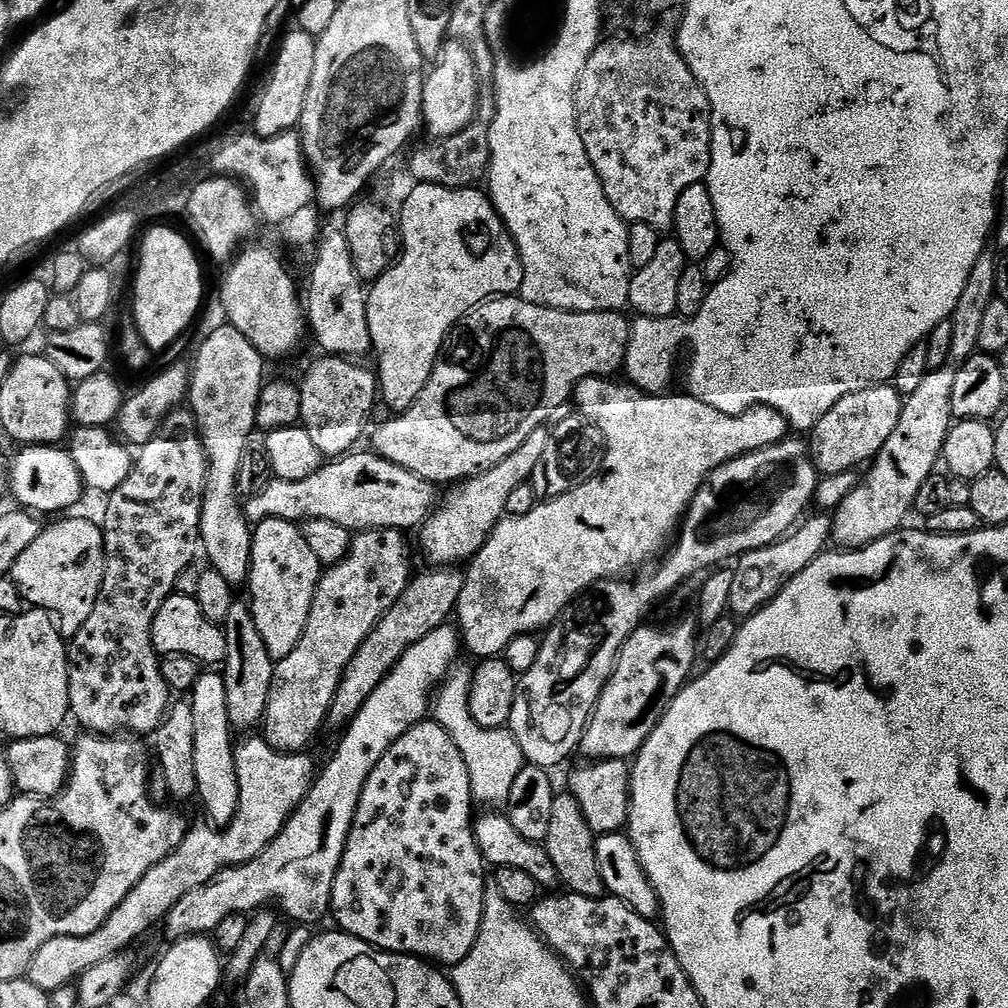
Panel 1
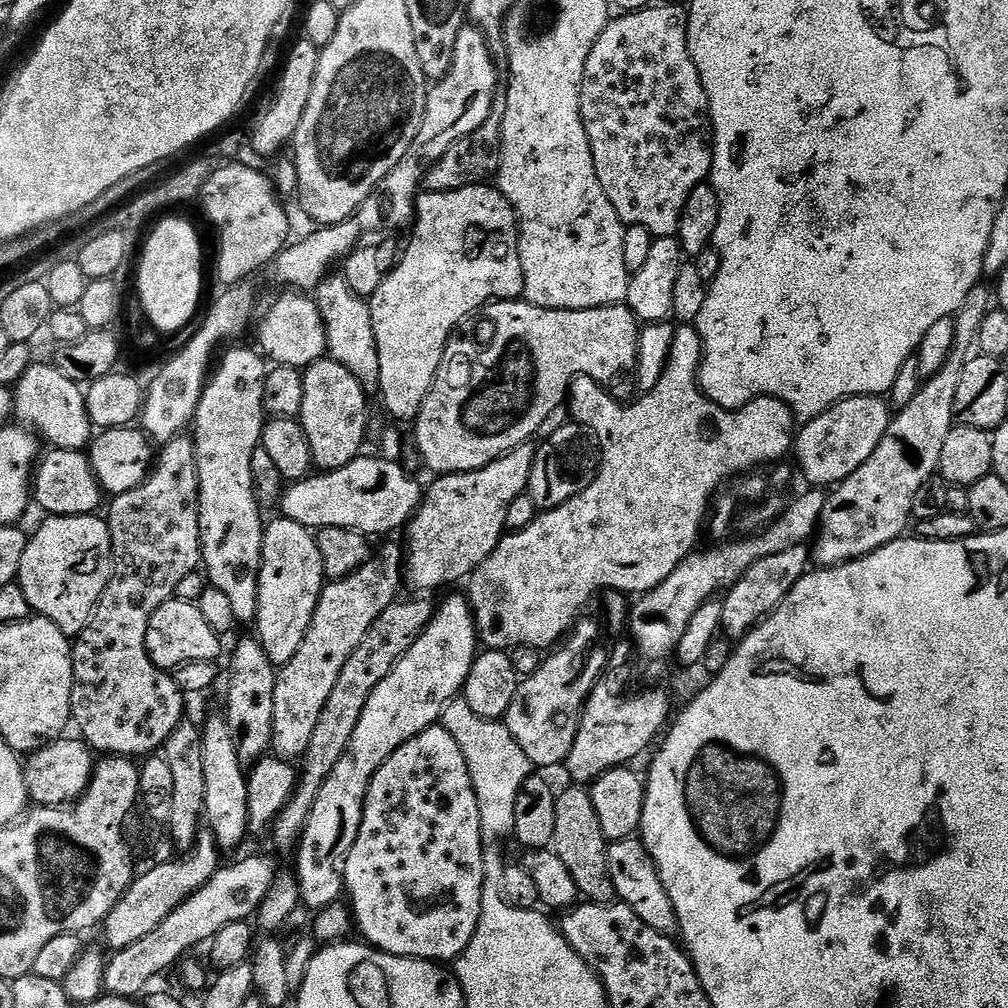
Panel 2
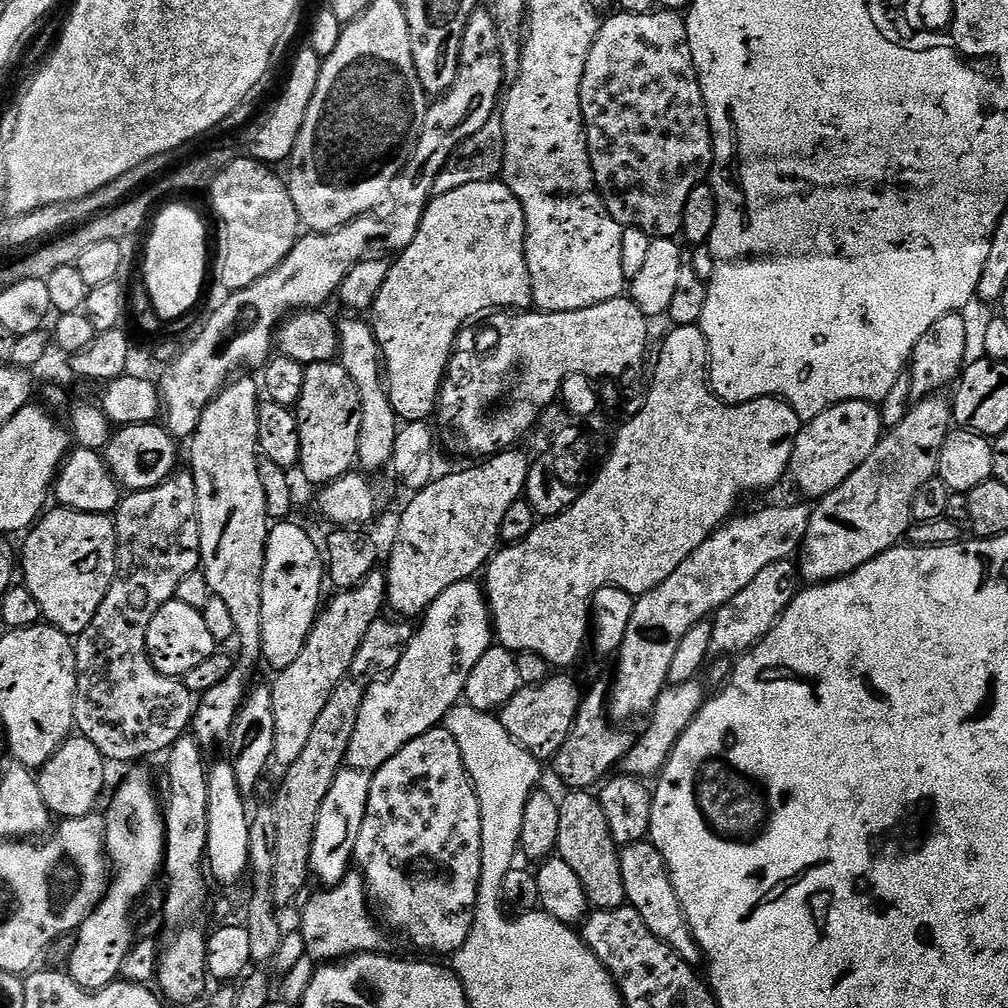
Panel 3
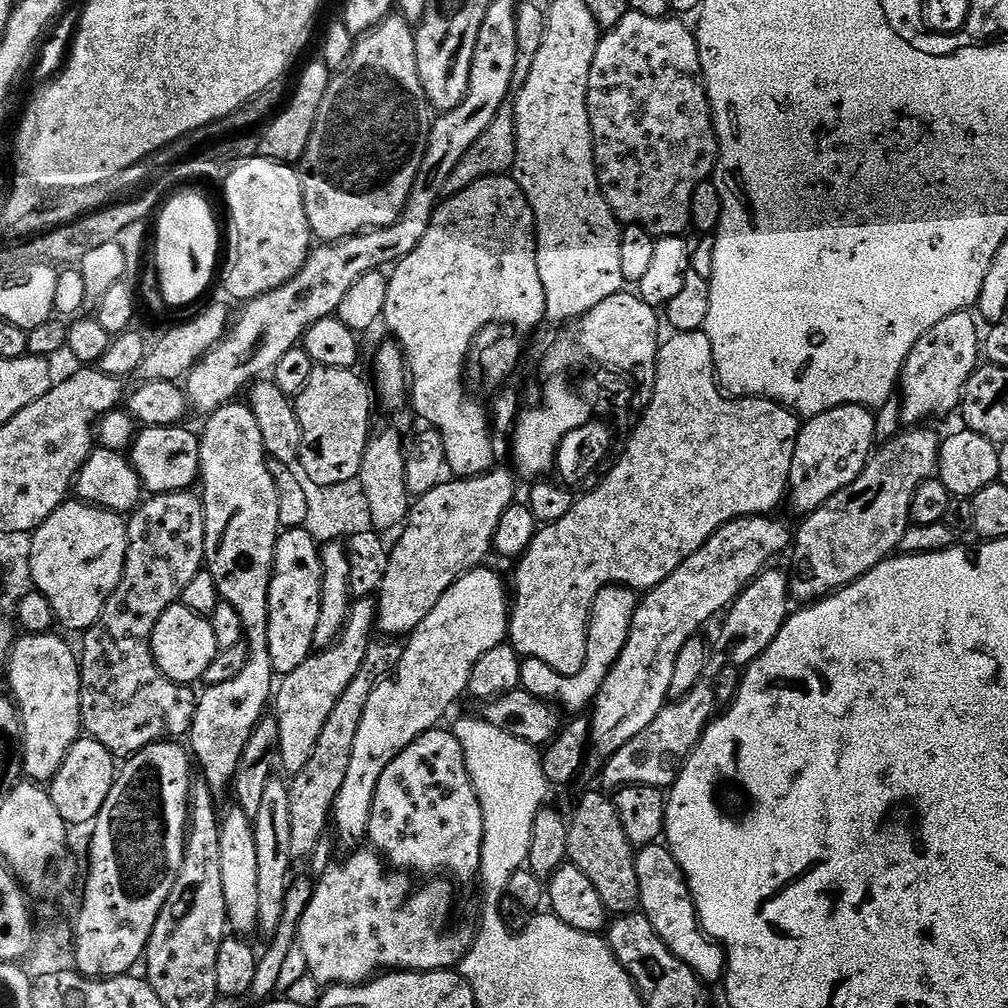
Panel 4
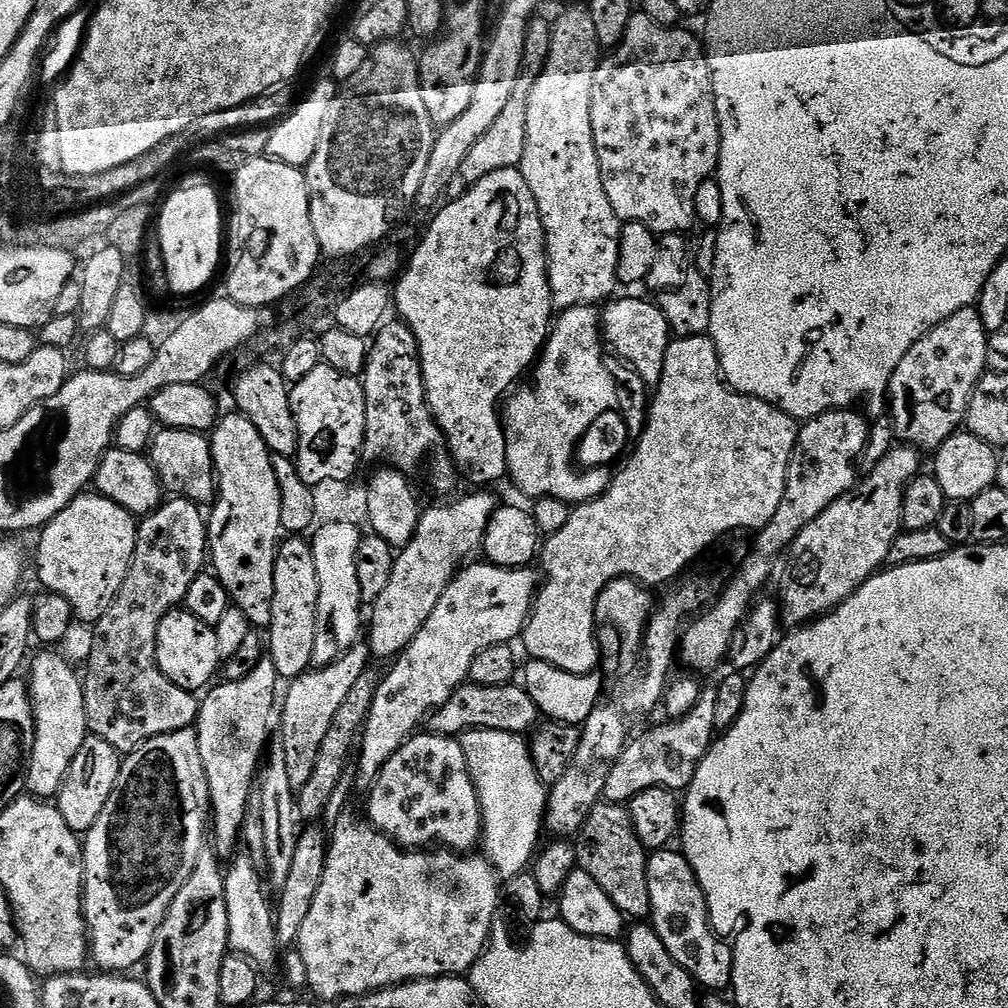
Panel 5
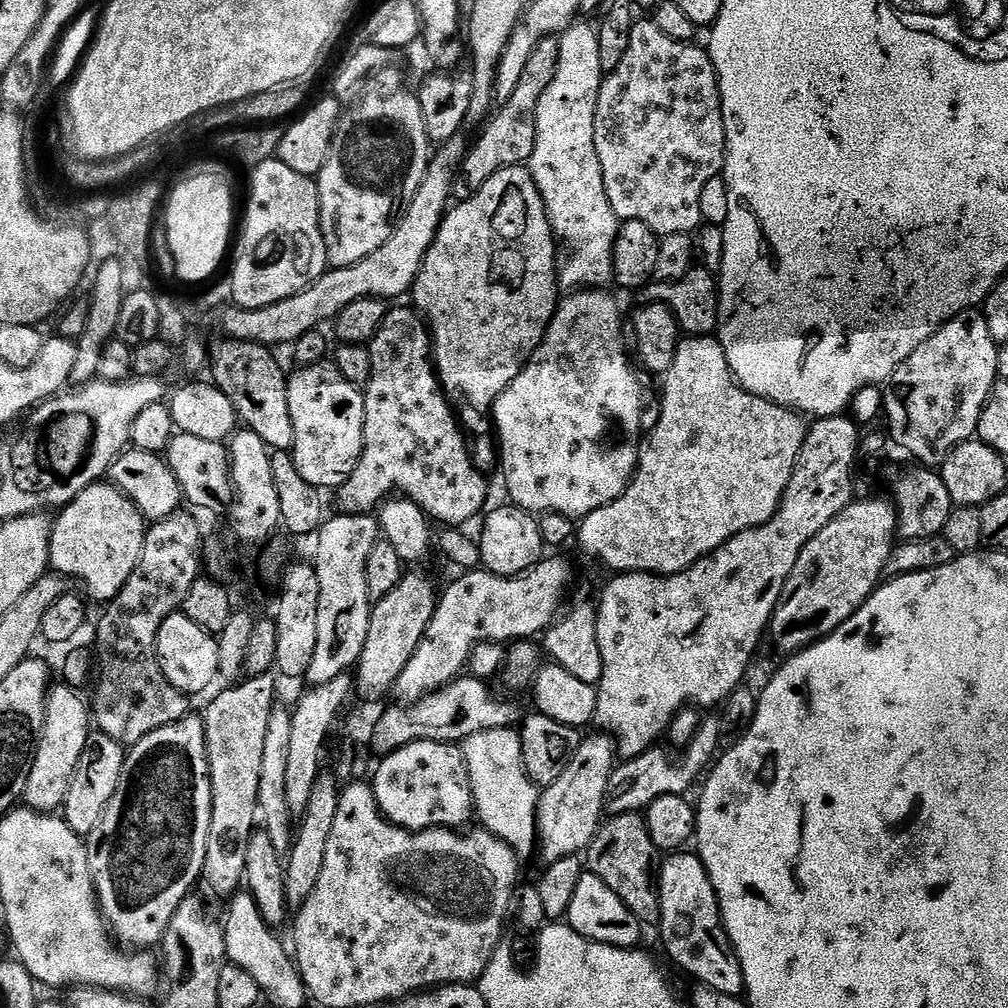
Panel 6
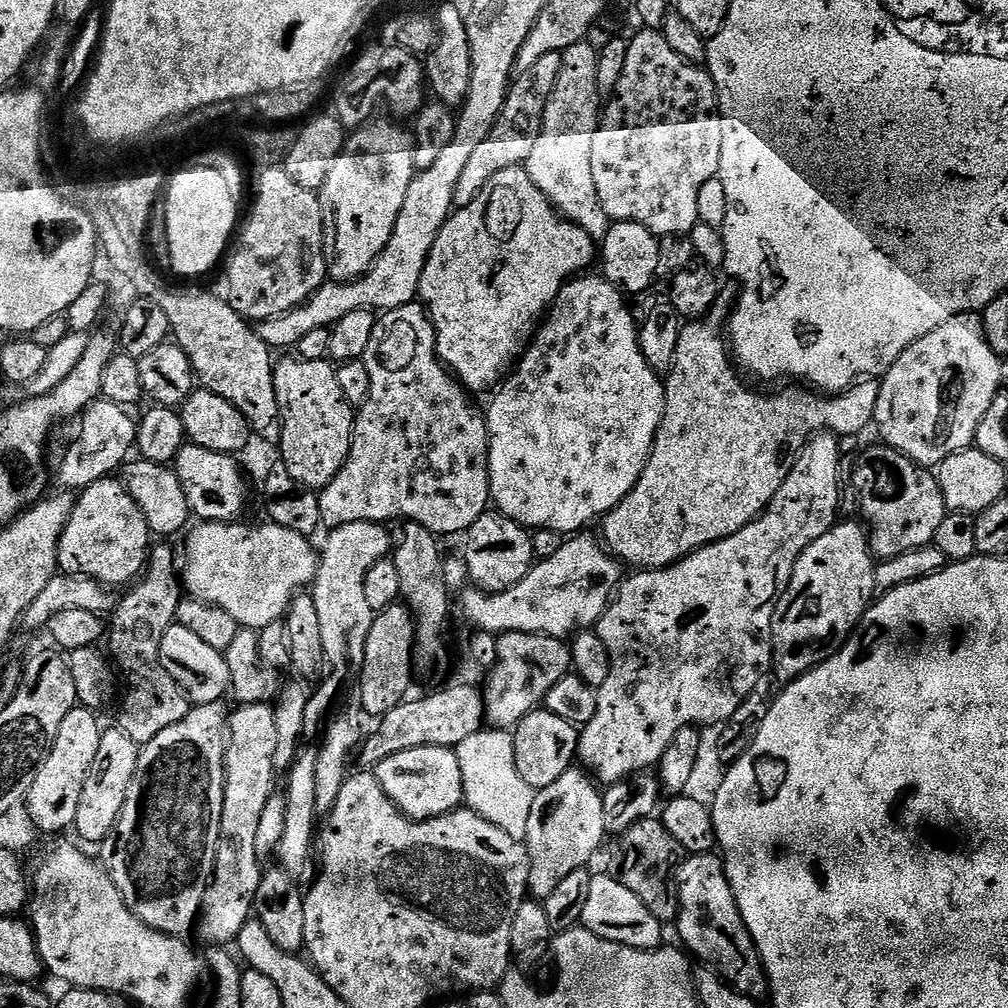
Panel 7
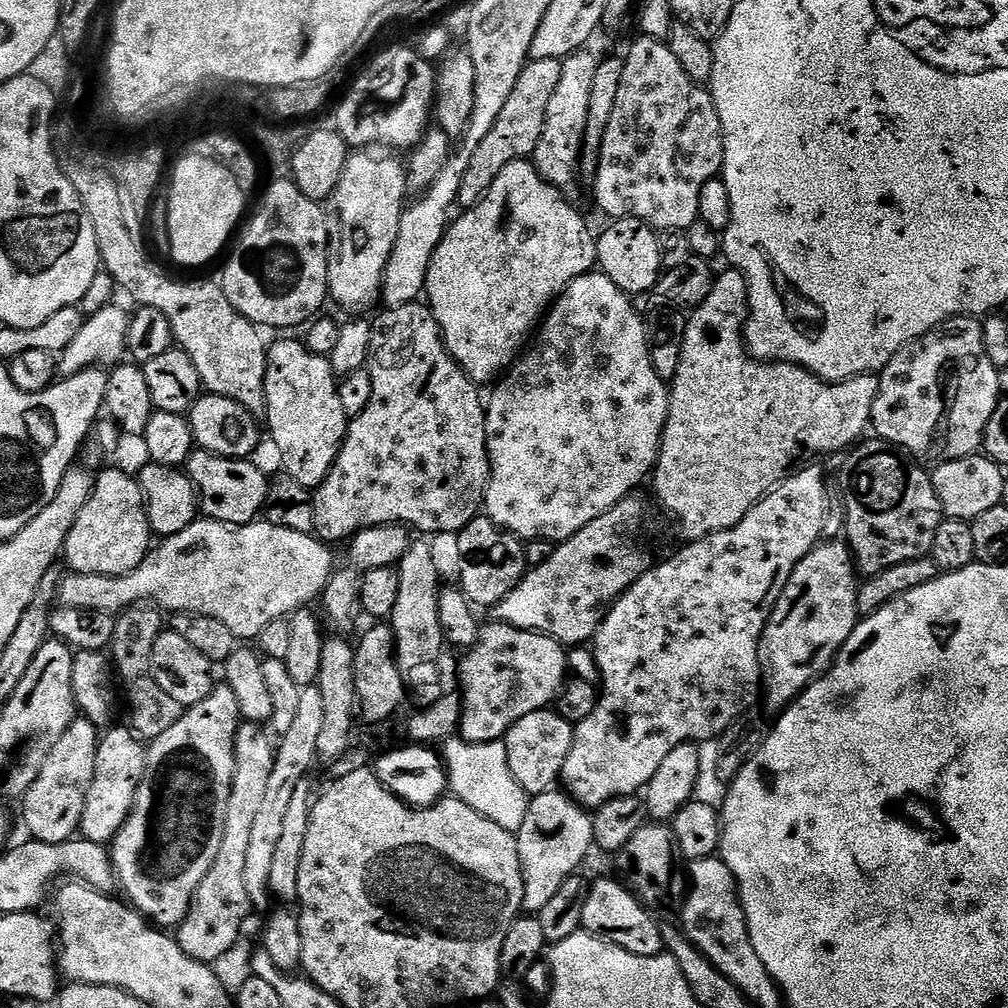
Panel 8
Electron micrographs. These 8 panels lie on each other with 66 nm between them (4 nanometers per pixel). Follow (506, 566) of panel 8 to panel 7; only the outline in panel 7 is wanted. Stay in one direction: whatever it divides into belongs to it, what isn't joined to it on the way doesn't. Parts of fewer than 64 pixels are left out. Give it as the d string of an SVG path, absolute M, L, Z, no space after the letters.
M484 512L470 532L476 537L469 542L462 557L468 564L468 580L484 592L505 592L510 590L510 586L518 586L518 582L522 582L522 578L530 574L533 564L537 563L535 546L532 545L533 533L500 512Z

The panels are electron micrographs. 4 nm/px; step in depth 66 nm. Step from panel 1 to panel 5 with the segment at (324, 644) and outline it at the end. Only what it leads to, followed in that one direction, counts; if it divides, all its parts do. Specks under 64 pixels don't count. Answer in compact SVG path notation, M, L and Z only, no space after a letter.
M367 643L355 644L342 658L338 658L325 668L312 668L287 685L288 693L283 693L282 703L278 708L278 738L286 750L286 771L290 778L290 786L299 790L310 782L310 774L314 774L314 762L318 758L318 750L322 746L322 737L334 719L334 713L346 693L352 689L354 682L362 678L362 674L370 667L370 649Z

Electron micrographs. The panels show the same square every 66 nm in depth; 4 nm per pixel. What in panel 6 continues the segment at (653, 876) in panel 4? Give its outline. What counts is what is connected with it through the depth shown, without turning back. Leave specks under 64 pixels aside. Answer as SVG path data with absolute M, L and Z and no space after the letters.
M680 850L669 855L664 865L658 868L658 891L660 893L660 940L668 951L668 956L684 972L697 976L700 982L708 982L712 976L712 963L716 956L724 956L726 963L732 970L739 969L740 959L732 950L732 944L728 941L728 931L724 928L724 920L720 917L720 903L716 897L714 886L708 877L706 866L701 862L700 857L688 850Z

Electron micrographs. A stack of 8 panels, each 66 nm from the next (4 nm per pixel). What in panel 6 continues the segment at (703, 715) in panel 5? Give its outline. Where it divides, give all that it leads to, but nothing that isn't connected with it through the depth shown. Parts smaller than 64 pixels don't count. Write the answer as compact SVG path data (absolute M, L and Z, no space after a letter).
M704 718L701 719L700 728L697 729L692 741L681 751L684 753L681 754L680 760L672 761L672 756L666 749L653 746L642 754L627 757L623 762L617 763L606 786L604 806L607 815L613 817L627 812L643 813L654 798L666 794L685 795L689 791L687 788L696 778L696 772L703 773L709 767L721 747L720 743L722 744L722 737L719 732L719 719Z

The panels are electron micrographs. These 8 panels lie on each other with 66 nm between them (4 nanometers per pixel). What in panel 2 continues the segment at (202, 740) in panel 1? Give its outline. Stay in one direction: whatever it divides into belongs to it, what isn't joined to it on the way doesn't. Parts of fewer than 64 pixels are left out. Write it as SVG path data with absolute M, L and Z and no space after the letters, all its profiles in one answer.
M218 714L203 721L202 763L206 770L206 802L203 819L206 828L212 832L220 850L236 848L249 833L249 814L247 806L248 777L245 767L236 753L235 740L231 737L230 726L225 717Z

